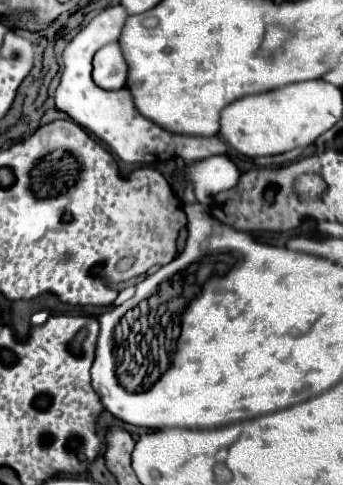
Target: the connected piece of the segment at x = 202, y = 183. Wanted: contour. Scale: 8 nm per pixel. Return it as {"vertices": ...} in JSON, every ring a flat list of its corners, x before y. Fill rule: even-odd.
{"vertices":[[212,156,184,168,184,178,192,180,198,202,208,205,215,194,238,184,240,172,226,156]]}

